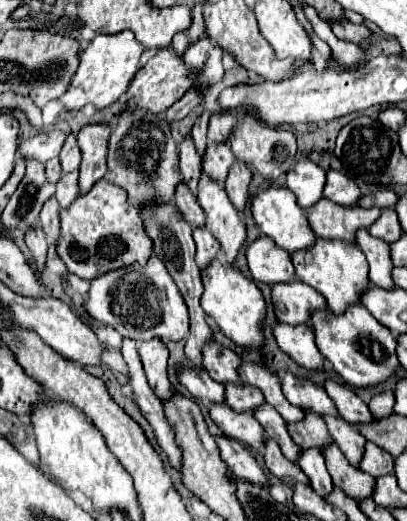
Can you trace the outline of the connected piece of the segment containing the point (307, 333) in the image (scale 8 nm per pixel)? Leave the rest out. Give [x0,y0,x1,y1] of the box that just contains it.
[273,324,325,370]

